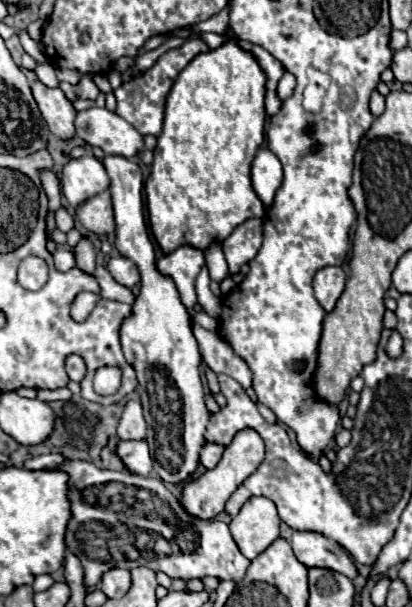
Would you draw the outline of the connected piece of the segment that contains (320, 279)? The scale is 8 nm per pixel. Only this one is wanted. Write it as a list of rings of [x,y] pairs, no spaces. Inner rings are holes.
[[[322,267],[314,275],[314,295],[326,311],[332,311],[346,285],[346,273],[342,267]]]

